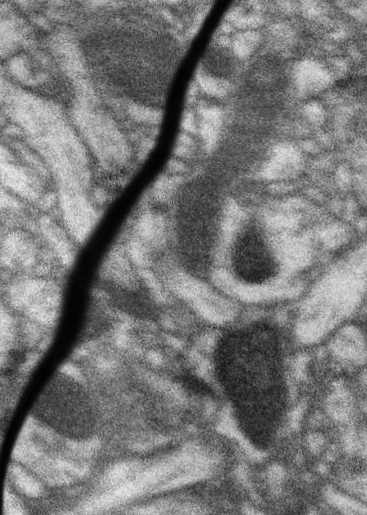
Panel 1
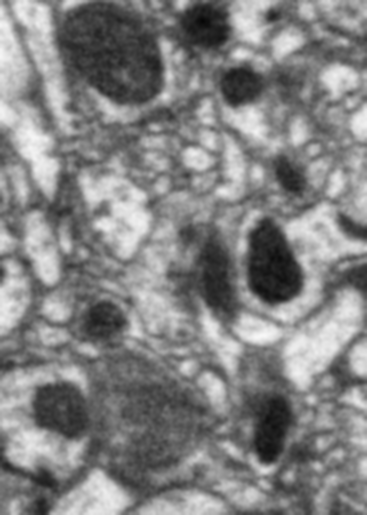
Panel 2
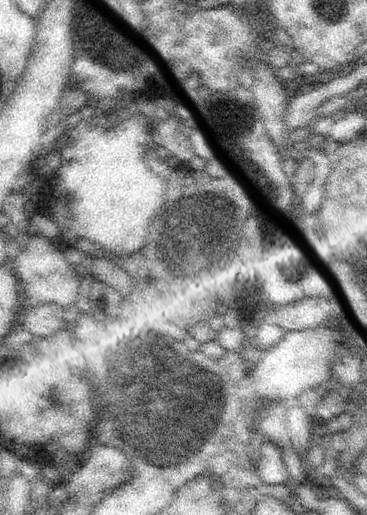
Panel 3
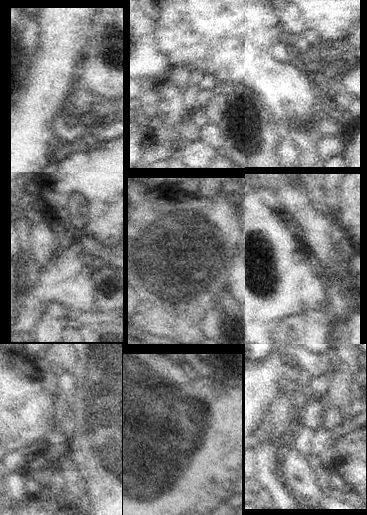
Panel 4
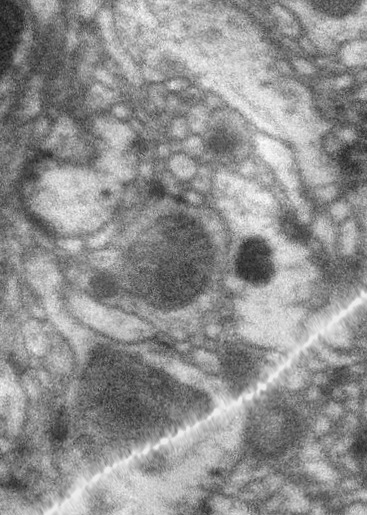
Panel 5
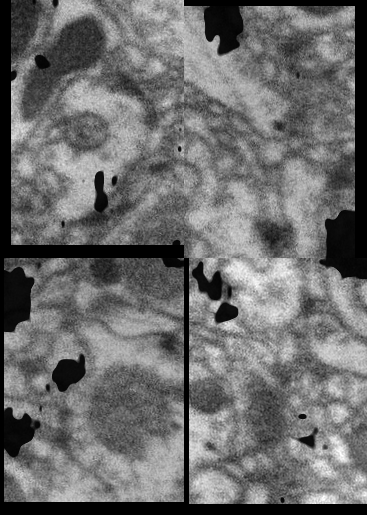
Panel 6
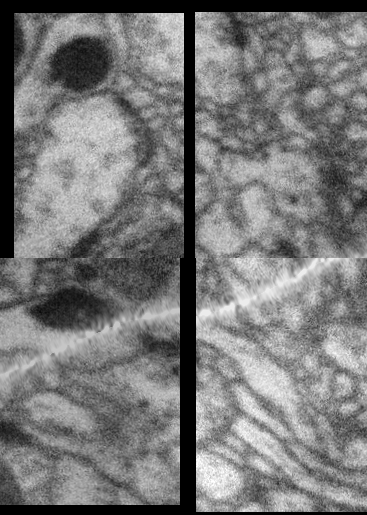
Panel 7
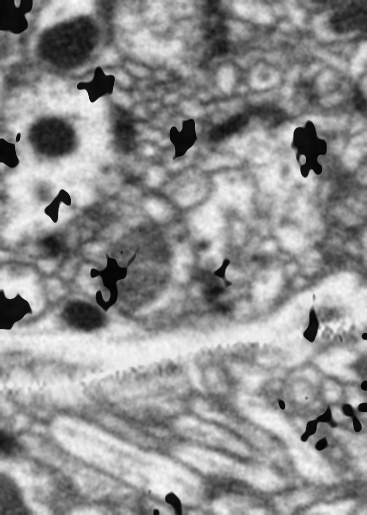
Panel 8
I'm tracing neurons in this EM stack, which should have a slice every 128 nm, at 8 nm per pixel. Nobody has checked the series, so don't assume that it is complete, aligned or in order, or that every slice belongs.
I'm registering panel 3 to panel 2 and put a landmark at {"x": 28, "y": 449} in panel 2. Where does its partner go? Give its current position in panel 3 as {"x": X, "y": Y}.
{"x": 36, "y": 440}

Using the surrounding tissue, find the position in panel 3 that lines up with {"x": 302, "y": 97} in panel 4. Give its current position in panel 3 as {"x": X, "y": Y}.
{"x": 289, "y": 119}

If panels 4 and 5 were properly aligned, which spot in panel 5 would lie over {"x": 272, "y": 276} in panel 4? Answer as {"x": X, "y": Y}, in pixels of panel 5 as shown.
{"x": 280, "y": 273}

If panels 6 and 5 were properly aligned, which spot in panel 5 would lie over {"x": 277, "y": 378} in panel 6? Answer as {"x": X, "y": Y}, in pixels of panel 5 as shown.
{"x": 283, "y": 384}

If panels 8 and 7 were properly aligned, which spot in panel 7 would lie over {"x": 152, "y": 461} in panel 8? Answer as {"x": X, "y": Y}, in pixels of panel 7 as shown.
{"x": 163, "y": 444}

